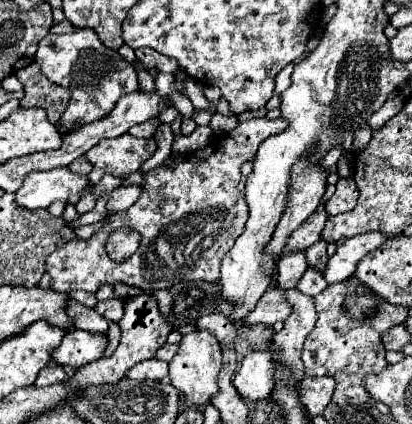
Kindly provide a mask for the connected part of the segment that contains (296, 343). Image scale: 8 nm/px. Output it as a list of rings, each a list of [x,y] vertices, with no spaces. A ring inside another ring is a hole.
[[[289,289],[285,291],[285,295],[289,303],[293,303],[293,313],[285,321],[285,327],[279,333],[275,333],[273,343],[279,349],[281,365],[289,369],[285,375],[285,385],[295,387],[305,377],[301,351],[303,351],[305,337],[315,327],[317,311],[315,311],[313,299],[309,299],[307,295],[301,295],[297,289]]]

